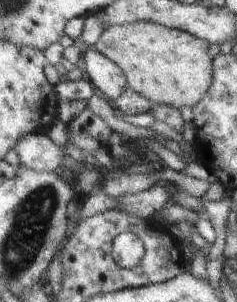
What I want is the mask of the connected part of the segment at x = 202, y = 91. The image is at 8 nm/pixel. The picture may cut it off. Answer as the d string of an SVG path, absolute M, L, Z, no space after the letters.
M139 21L103 31L94 48L123 69L131 90L149 101L179 109L201 103L213 83L213 59L209 43L186 31Z

